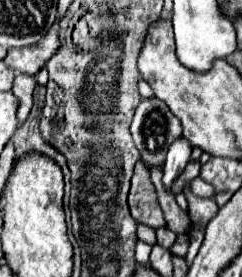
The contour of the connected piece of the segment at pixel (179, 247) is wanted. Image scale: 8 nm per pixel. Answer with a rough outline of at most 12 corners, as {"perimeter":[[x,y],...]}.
{"perimeter":[[180,234],[170,248],[170,254],[184,258],[188,236]]}

